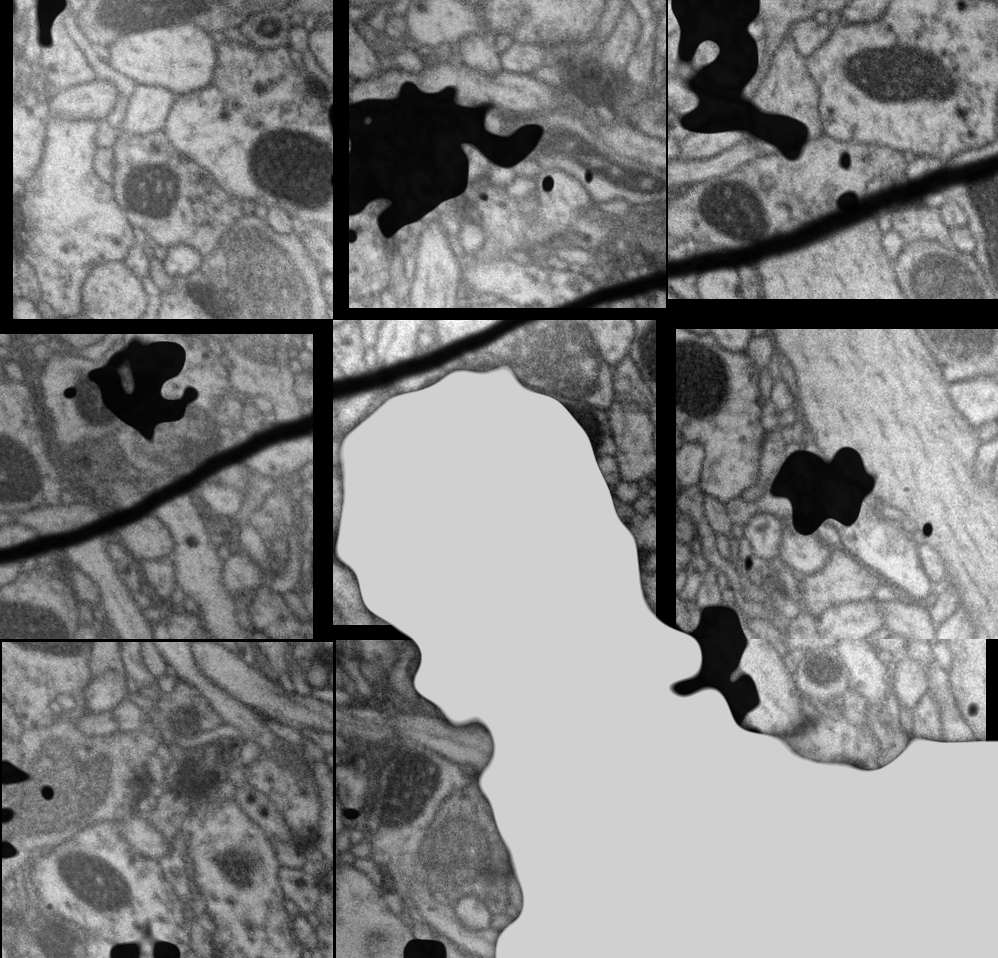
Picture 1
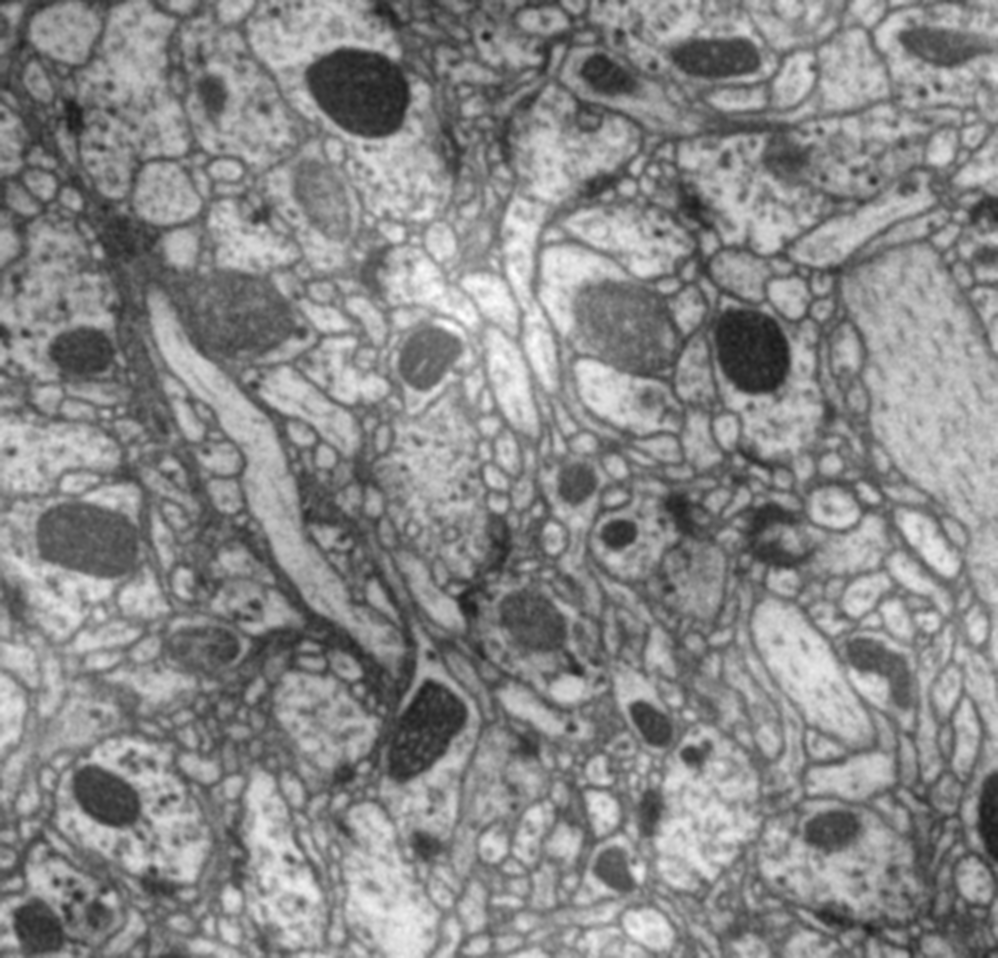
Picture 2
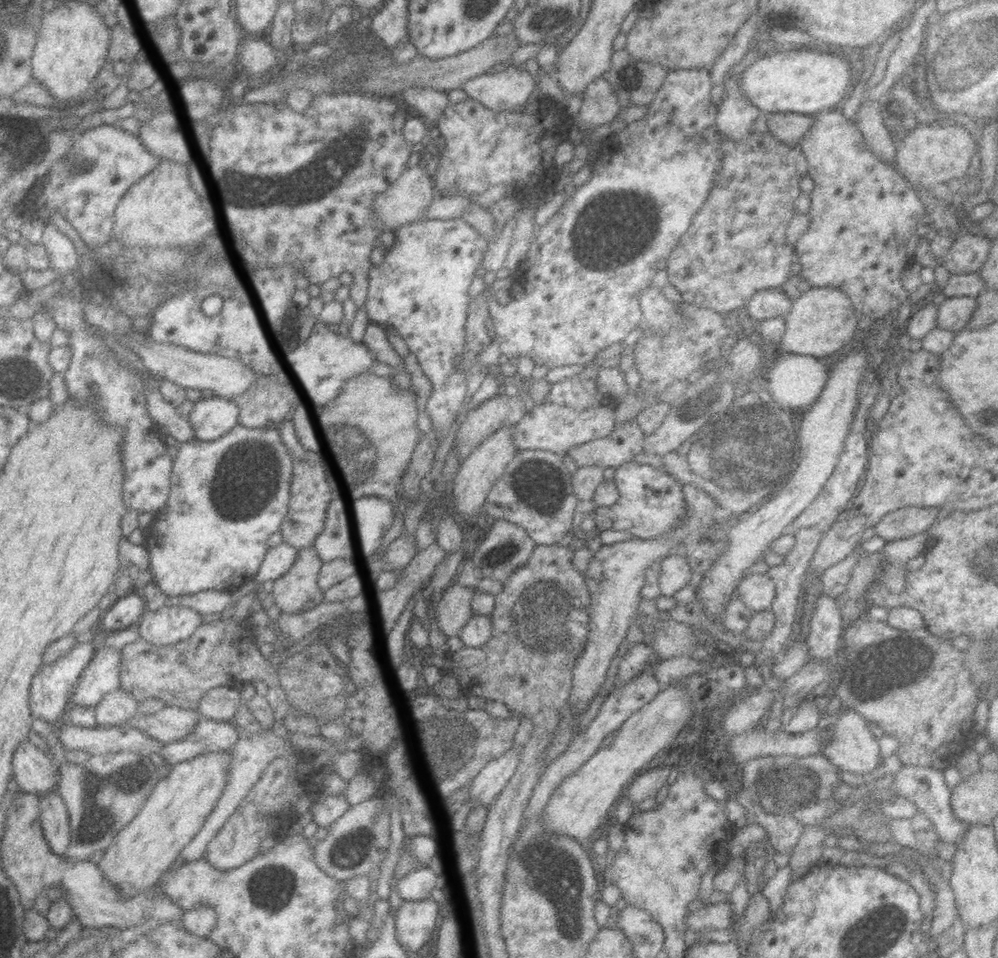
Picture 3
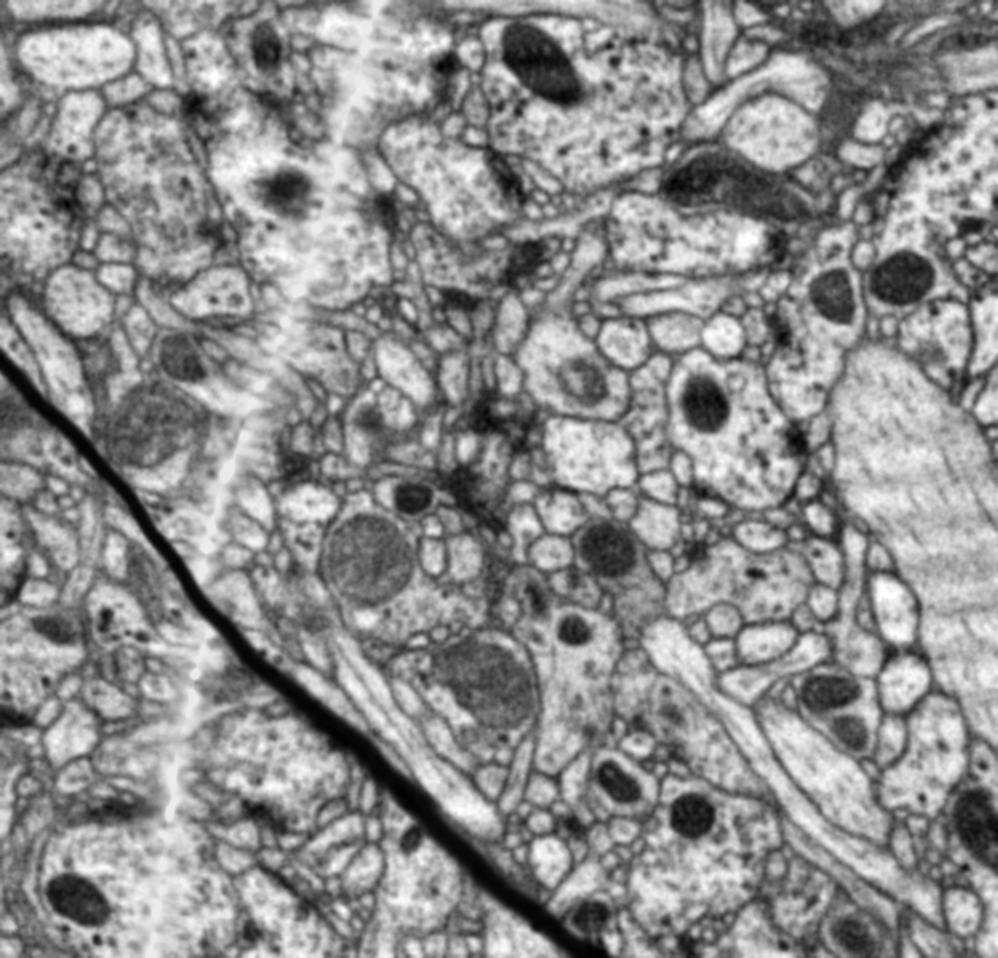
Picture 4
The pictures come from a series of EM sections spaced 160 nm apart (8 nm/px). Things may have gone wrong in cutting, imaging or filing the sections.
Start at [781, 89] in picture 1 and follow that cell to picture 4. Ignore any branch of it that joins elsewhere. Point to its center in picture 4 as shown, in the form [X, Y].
[773, 134]

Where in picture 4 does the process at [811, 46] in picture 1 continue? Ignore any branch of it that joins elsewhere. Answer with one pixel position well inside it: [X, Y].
[746, 55]

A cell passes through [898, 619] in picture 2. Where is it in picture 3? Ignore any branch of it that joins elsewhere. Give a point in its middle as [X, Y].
[118, 708]

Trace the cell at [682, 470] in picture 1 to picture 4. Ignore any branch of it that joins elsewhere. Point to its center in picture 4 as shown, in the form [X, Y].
[659, 485]

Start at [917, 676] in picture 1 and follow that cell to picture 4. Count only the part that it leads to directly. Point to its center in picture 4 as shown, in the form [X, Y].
[892, 739]

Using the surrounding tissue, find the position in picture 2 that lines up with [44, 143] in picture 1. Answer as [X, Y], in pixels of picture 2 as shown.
[109, 42]

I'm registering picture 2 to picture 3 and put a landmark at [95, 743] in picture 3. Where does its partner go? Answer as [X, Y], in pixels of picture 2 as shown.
[898, 622]

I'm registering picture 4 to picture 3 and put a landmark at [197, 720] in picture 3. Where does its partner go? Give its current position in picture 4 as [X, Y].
[756, 636]

